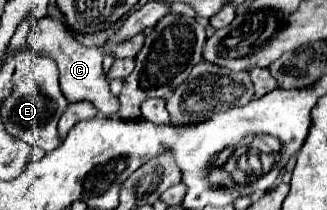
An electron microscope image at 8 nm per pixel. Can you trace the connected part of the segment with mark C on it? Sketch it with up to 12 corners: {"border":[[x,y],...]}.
{"border":[[51,17],[33,19],[29,47],[59,67],[69,103],[113,117],[103,53]]}

